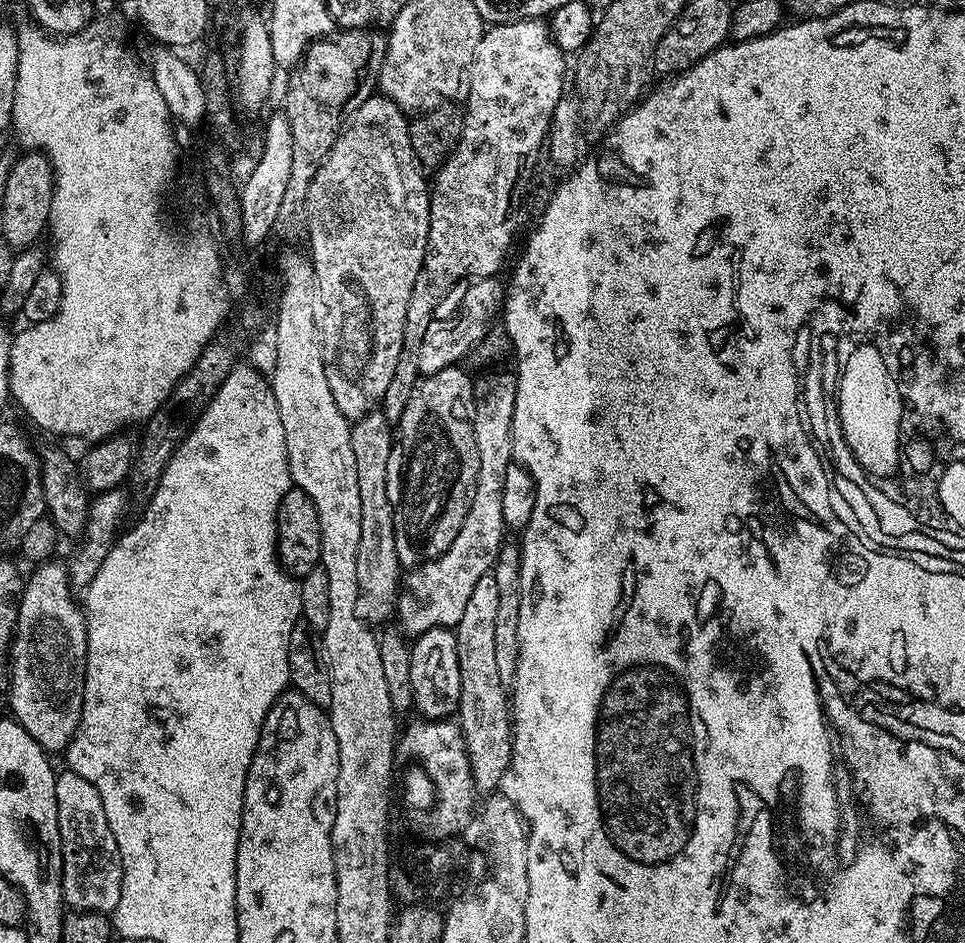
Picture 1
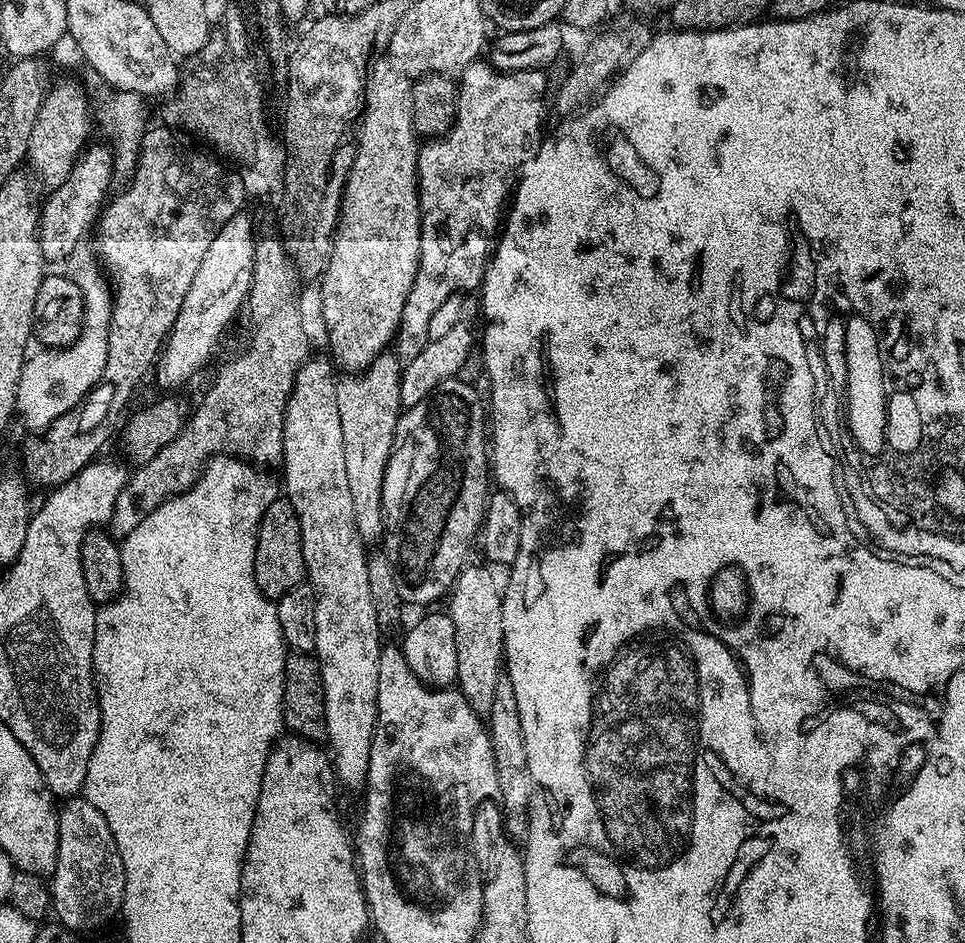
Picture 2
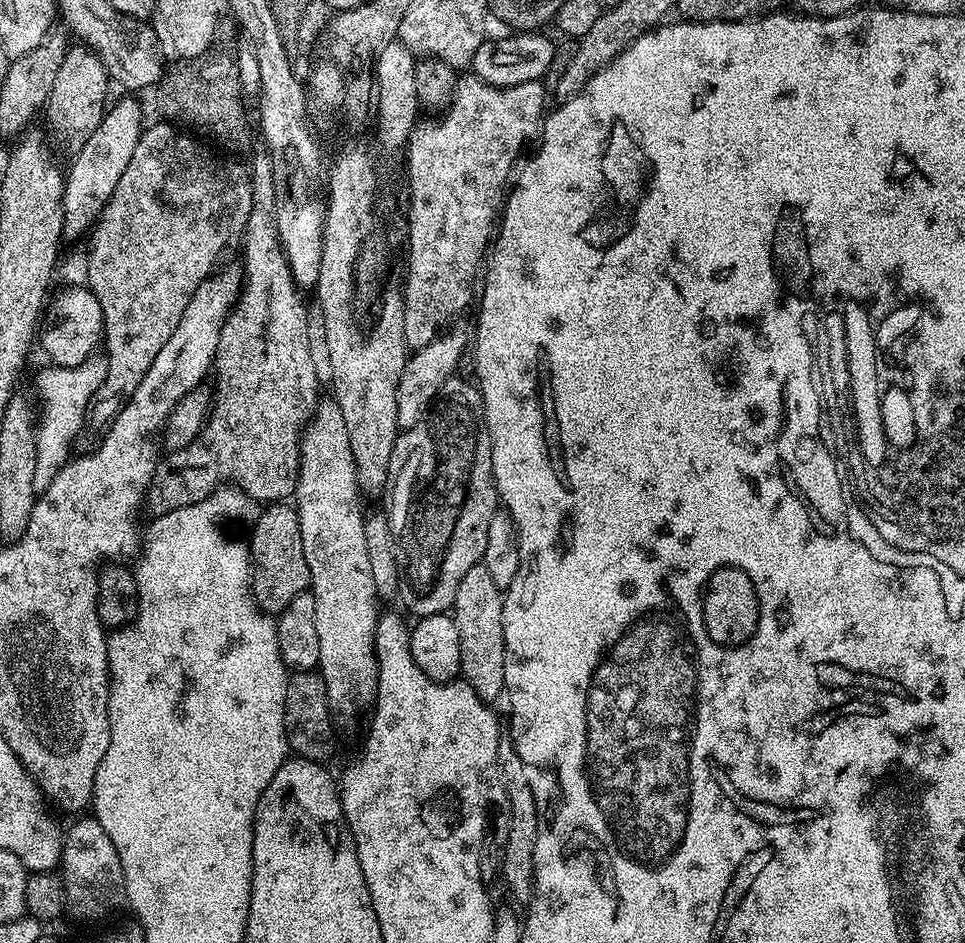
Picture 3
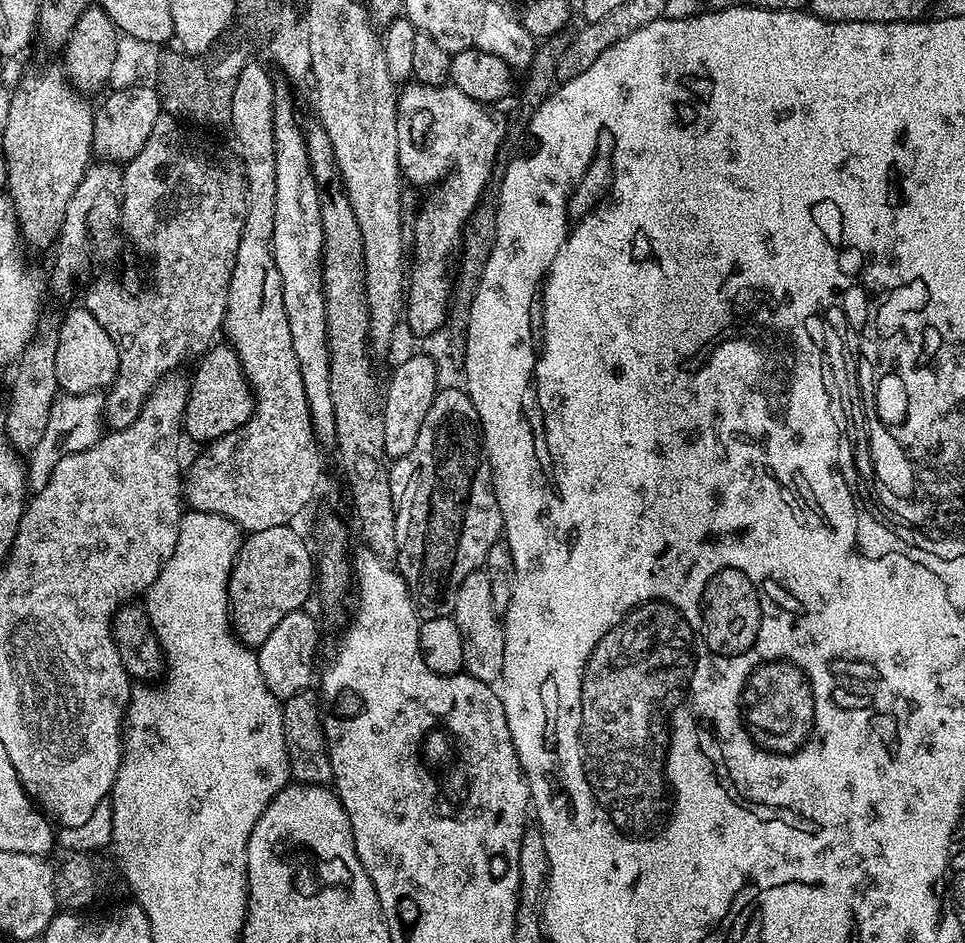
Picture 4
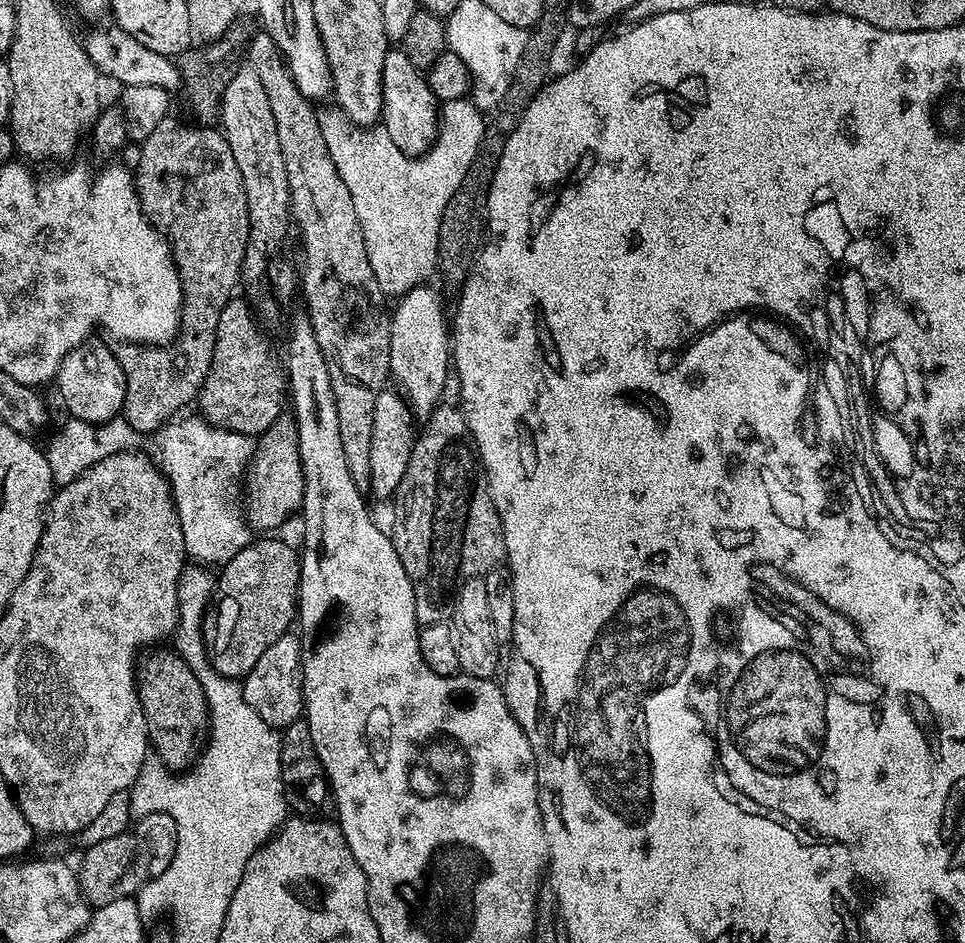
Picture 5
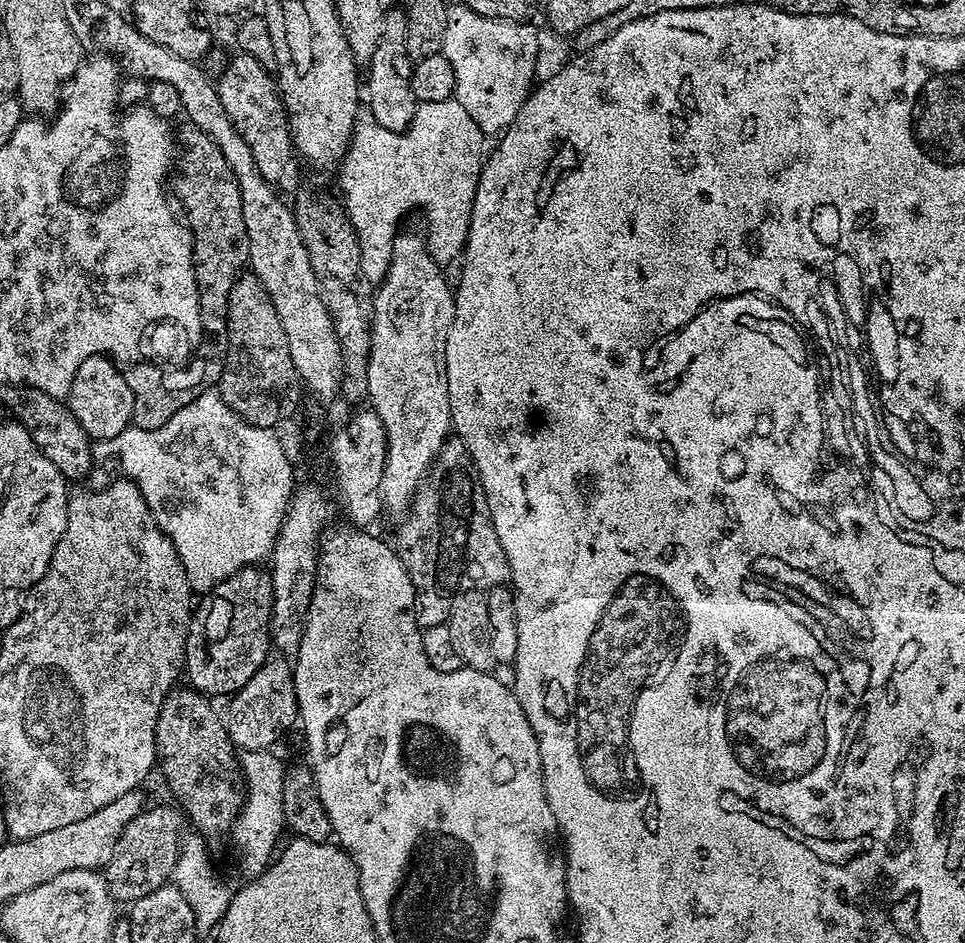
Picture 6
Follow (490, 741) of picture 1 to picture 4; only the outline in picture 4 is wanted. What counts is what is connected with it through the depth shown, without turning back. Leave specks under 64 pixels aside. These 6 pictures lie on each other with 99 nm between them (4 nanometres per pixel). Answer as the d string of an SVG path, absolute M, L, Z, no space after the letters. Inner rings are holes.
M477 570L462 578L451 617L458 626L458 634L462 634L463 671L479 680L499 681L504 665L504 626L494 610L494 602L490 602L490 578L487 571Z

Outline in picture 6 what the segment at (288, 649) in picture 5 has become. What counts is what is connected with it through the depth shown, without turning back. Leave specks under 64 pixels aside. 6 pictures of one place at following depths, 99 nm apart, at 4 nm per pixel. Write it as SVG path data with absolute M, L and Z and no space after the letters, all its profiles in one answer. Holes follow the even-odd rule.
M276 656L266 660L261 664L254 677L246 682L242 690L236 692L229 701L230 708L226 711L226 723L228 725L228 736L237 749L247 752L267 751L274 745L288 728L297 723L299 719L299 704L297 702L297 692L294 690L293 667L288 664L283 657Z

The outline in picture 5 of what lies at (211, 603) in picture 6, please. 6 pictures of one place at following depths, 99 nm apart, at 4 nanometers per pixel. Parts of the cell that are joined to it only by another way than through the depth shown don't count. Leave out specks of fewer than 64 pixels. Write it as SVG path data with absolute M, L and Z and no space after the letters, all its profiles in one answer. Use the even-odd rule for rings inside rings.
M256 538L252 543L247 544L242 550L238 550L238 554L234 554L234 558L230 558L228 564L223 565L219 569L219 574L215 577L214 589L214 608L216 604L216 617L212 620L212 638L210 634L210 647L207 649L208 659L210 659L214 670L223 676L231 676L233 678L244 678L247 676L255 665L258 663L258 658L261 658L278 638L282 638L284 633L293 627L294 621L298 616L298 597L300 595L300 552L297 549L292 549L284 540L268 540L272 538Z

